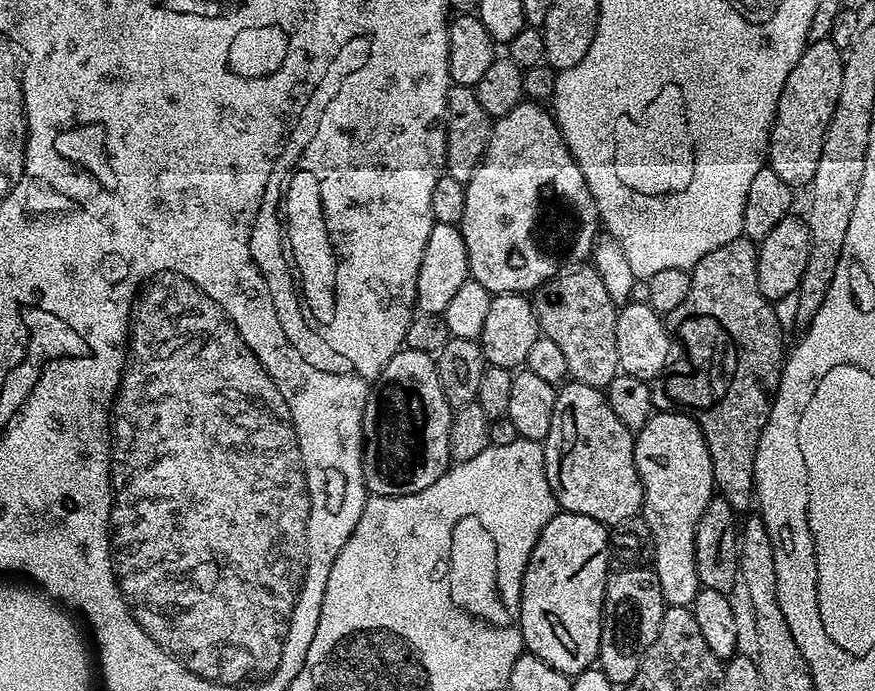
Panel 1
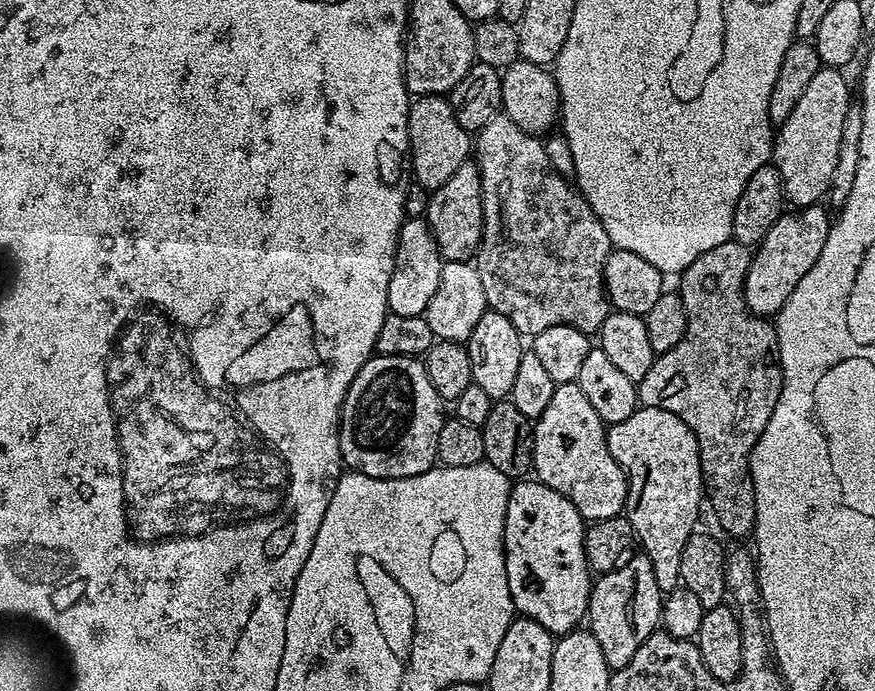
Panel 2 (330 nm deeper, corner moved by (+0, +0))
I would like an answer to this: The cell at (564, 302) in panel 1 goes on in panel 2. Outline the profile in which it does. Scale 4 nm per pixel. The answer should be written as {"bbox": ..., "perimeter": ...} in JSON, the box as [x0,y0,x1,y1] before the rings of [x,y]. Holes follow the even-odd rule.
{"bbox":[474,115,614,338],"perimeter":[[[498,115],[474,136],[474,163],[480,169],[480,193],[484,229],[474,263],[489,309],[507,314],[521,337],[531,338],[550,326],[574,326],[589,334],[599,333],[610,311],[604,290],[604,263],[614,250],[606,226],[594,214],[588,200],[569,177],[558,174],[546,158],[544,140],[522,130],[509,116]]]}

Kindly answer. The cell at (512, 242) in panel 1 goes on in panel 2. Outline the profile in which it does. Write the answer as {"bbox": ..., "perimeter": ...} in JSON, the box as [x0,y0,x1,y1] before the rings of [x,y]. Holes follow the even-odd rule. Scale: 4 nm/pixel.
{"bbox":[426,163,484,261],"perimeter":[[[475,163],[458,166],[454,178],[450,178],[450,182],[446,182],[429,195],[426,219],[438,242],[438,250],[445,260],[471,261],[475,257],[484,229],[480,169]]]}

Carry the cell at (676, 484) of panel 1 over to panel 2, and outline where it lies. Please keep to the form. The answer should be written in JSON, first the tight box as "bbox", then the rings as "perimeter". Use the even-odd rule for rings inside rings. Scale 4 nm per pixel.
{"bbox":[607,407,705,594],"perimeter":[[[637,407],[626,422],[618,422],[607,429],[610,454],[614,454],[617,462],[624,467],[624,475],[628,478],[628,497],[624,503],[624,512],[638,541],[638,548],[643,555],[650,558],[650,566],[654,570],[654,582],[658,582],[661,593],[667,594],[681,587],[680,571],[682,570],[682,549],[697,531],[699,506],[705,499],[704,479],[700,469],[698,442],[682,422],[670,410],[665,408]]]}

